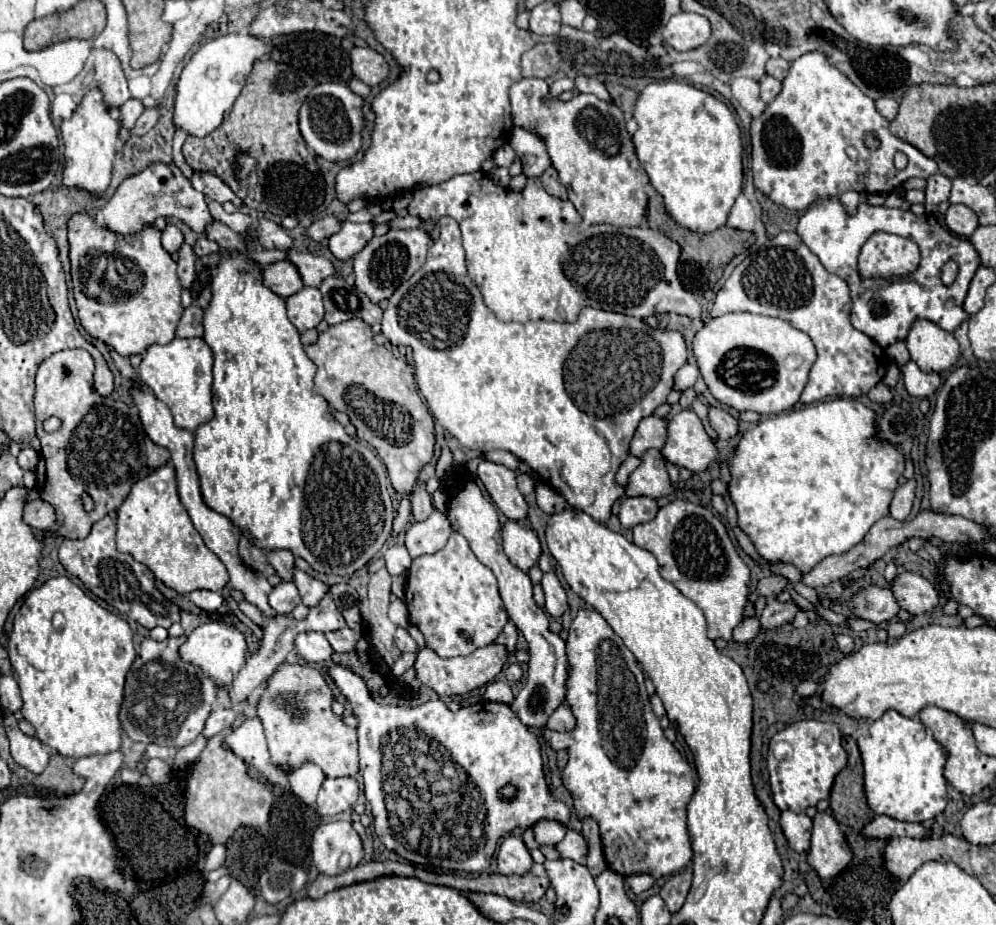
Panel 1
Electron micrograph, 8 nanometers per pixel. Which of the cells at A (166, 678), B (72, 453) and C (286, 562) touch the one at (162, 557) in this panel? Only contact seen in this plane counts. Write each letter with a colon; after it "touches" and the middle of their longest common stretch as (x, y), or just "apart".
A: apart
B: touches (137, 481)
C: apart

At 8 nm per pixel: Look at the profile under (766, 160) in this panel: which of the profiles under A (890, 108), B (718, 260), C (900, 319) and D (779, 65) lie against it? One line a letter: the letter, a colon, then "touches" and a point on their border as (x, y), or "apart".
A: touches (880, 113)
B: apart
C: touches (819, 199)
D: touches (787, 72)

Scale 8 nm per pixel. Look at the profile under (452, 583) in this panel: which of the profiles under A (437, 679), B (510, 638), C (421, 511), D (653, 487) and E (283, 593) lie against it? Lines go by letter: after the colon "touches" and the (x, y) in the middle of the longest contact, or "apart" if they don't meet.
A: touches (457, 656)
B: touches (501, 631)
C: apart
D: apart
E: apart

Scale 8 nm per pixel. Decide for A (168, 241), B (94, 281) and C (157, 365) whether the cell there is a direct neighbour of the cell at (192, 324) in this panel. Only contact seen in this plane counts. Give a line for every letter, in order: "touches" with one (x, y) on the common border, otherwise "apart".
A: apart
B: touches (178, 323)
C: touches (189, 337)

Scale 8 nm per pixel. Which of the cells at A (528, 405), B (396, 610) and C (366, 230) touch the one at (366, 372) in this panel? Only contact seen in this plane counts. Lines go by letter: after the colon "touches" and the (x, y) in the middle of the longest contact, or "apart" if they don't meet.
A: touches (421, 396)
B: apart
C: apart

